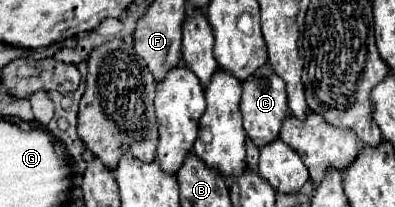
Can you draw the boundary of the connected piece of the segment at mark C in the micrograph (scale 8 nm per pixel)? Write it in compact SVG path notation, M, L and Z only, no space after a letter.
M268 63L258 67L258 71L254 71L254 75L250 75L250 79L242 81L240 111L244 117L244 129L246 129L248 137L254 141L254 145L262 147L278 137L280 125L282 125L284 117L290 115L290 109L288 109L284 81L274 73L274 69Z

